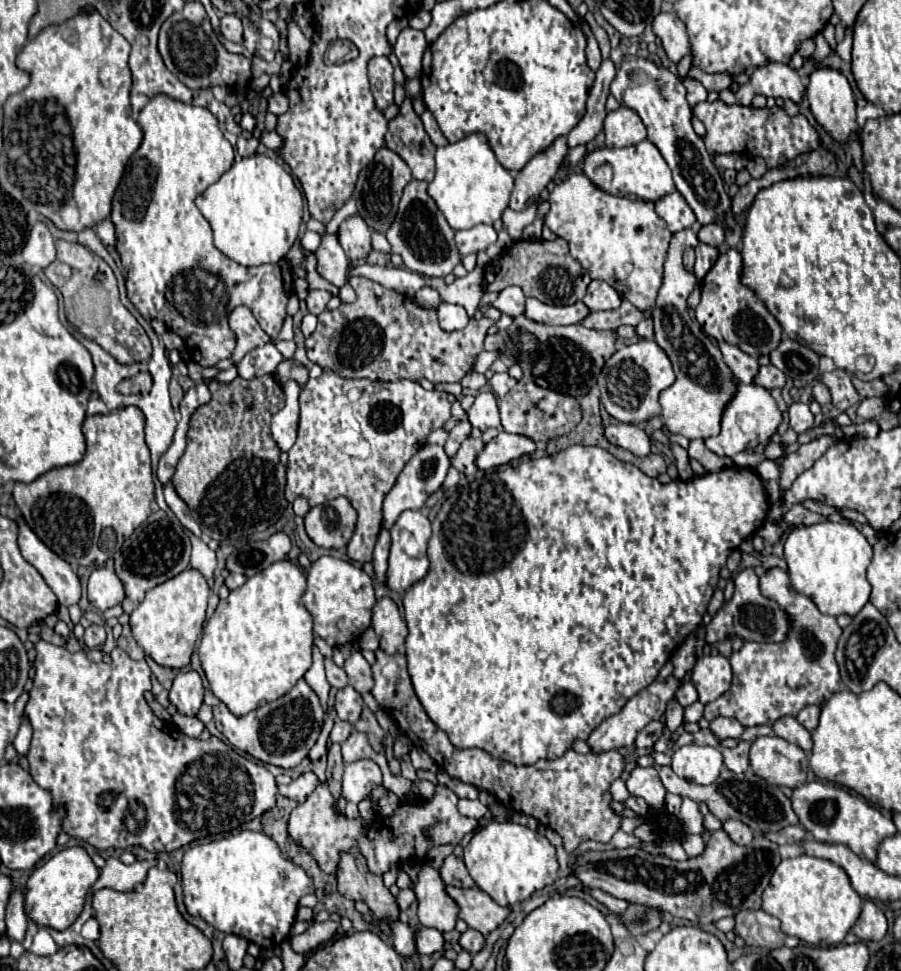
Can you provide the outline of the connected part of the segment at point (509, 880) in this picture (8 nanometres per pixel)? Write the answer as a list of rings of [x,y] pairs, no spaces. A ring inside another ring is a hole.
[[[513,822],[487,824],[471,838],[463,852],[465,866],[475,884],[501,906],[517,906],[533,892],[553,884],[559,870],[553,844],[543,834]]]

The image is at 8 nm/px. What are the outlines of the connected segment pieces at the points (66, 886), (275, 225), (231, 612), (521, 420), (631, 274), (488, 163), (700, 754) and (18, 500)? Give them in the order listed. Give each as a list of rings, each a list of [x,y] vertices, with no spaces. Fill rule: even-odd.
[[[75,846],[57,852],[43,866],[35,868],[27,880],[27,890],[25,890],[27,918],[43,928],[47,926],[53,930],[69,928],[81,914],[85,904],[85,894],[97,878],[99,878],[99,870],[83,848]]]
[[[265,154],[235,162],[195,204],[213,228],[215,248],[241,266],[263,266],[283,260],[295,244],[303,222],[303,194],[291,174]]]
[[[289,560],[271,564],[265,572],[249,578],[241,588],[231,590],[231,594],[219,602],[215,614],[209,618],[203,636],[199,640],[199,660],[209,682],[211,692],[229,708],[235,716],[245,716],[251,710],[257,710],[281,696],[285,696],[297,680],[311,666],[311,648],[313,648],[313,626],[311,614],[301,602],[305,592],[305,576],[299,566]]]
[[[517,382],[503,398],[497,400],[501,412],[501,426],[505,432],[521,434],[533,442],[547,442],[549,438],[559,438],[569,434],[581,422],[581,406],[577,398],[561,394],[549,388],[541,388],[535,382]]]
[[[571,174],[567,180],[563,180],[559,186],[553,188],[547,200],[551,208],[543,218],[543,222],[551,232],[555,232],[559,238],[565,238],[569,242],[571,256],[589,272],[591,278],[611,284],[621,298],[627,298],[637,310],[645,314],[645,318],[651,318],[657,292],[663,284],[663,264],[672,238],[663,220],[659,216],[655,218],[653,204],[643,200],[631,202],[627,198],[605,194],[599,188],[593,188],[589,178],[583,174]]]
[[[469,134],[455,144],[437,148],[435,178],[429,184],[429,196],[437,202],[453,230],[473,228],[477,224],[493,224],[509,206],[513,190],[511,174],[497,162],[489,140],[483,134]]]
[[[681,746],[671,756],[671,768],[679,778],[687,778],[695,784],[713,784],[723,766],[721,750],[711,746]]]
[[[133,406],[89,416],[83,422],[87,450],[81,462],[53,468],[29,484],[15,482],[13,500],[27,526],[73,568],[105,566],[151,514],[155,488],[143,424],[141,410]]]

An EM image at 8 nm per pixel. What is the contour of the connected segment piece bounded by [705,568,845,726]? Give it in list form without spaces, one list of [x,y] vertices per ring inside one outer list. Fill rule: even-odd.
[[[769,568],[759,582],[761,592],[789,612],[793,624],[789,630],[789,640],[781,644],[745,642],[739,652],[733,652],[733,684],[725,694],[705,706],[707,720],[729,716],[737,718],[743,726],[771,726],[781,716],[797,716],[801,708],[809,704],[823,704],[829,694],[845,688],[835,662],[835,646],[841,636],[841,628],[837,626],[835,618],[821,614],[813,600],[795,592],[787,572],[781,568]]]

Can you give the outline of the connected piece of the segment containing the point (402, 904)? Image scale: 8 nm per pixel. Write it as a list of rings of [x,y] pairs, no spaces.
[[[407,888],[407,890],[401,890],[397,896],[395,896],[395,902],[397,902],[397,906],[399,906],[399,910],[403,912],[403,910],[407,910],[413,902],[415,902],[415,892],[411,890],[411,888]]]

